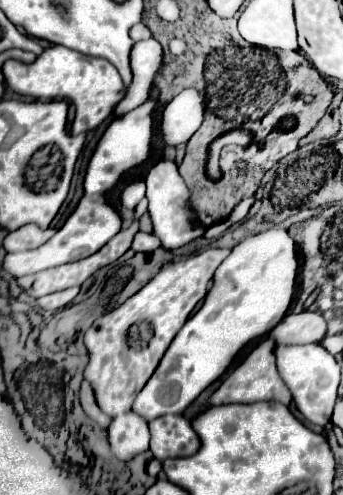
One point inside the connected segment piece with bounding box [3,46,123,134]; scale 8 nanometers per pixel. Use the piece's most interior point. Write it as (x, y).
(94, 86)

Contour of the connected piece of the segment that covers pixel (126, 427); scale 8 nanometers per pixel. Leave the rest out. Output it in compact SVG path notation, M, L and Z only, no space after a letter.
M133 412L113 420L109 426L109 444L113 456L121 462L129 462L135 456L147 452L149 450L147 422Z

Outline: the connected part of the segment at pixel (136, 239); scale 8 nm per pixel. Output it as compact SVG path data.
M137 232L137 234L133 236L133 244L131 244L131 248L133 248L135 252L151 252L151 250L155 250L155 248L159 248L159 246L161 246L161 242L157 240L157 236L145 234L145 232Z

